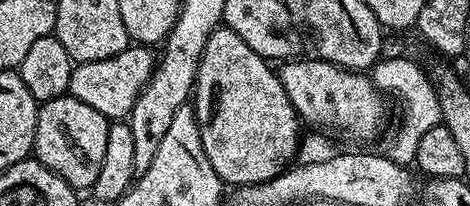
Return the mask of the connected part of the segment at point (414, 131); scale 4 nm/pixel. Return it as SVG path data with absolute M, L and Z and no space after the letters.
M387 57L380 58L370 71L375 85L386 95L392 93L400 107L400 121L384 154L391 162L407 168L416 160L419 140L431 127L442 123L441 103L437 97L435 82L416 62L406 57Z

